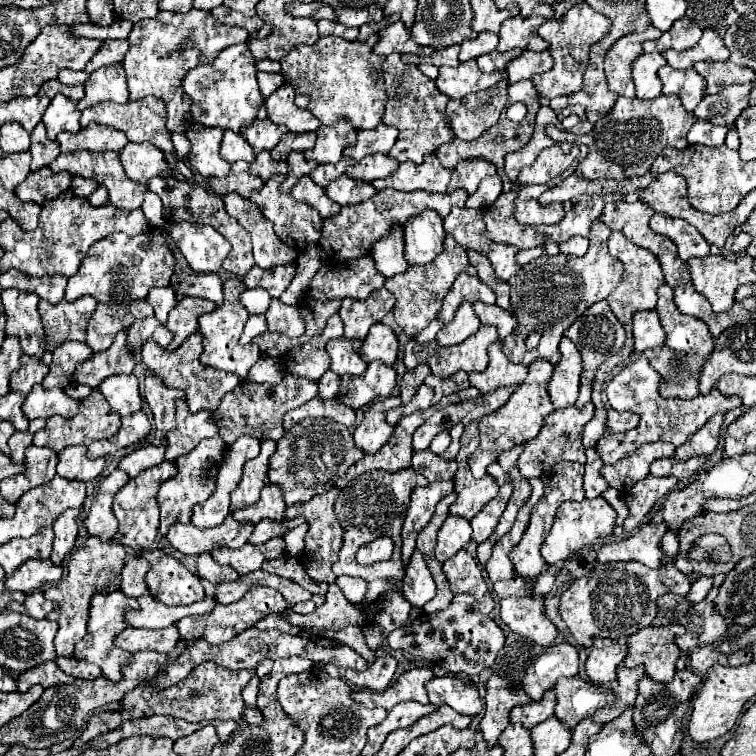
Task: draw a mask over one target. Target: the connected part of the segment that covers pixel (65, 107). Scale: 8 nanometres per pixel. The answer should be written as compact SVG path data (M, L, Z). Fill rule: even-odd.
M60 94L52 98L50 106L44 112L42 122L46 124L48 138L56 138L60 132L78 132L80 130L80 112L70 98Z

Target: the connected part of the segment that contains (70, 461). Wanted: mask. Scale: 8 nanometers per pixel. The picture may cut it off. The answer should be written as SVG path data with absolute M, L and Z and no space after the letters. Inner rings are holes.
M68 446L58 454L58 476L64 476L68 480L82 480L90 482L94 480L102 468L104 458L88 460L84 446Z

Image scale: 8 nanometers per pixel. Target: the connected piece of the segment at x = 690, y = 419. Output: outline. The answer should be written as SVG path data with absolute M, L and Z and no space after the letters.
M638 358L634 362L630 362L622 372L618 372L606 388L608 394L608 402L610 406L617 411L632 411L640 416L640 424L628 432L620 432L620 434L608 434L600 440L600 446L596 446L596 452L600 454L600 458L604 458L604 464L612 464L618 462L630 454L634 454L642 444L648 442L672 442L674 446L684 444L694 432L698 432L716 412L728 412L732 408L742 406L740 398L736 396L726 396L722 394L718 388L714 388L710 394L700 394L698 398L692 400L680 400L680 398L662 398L658 394L658 388L662 384L662 376L652 370L650 362L646 358Z

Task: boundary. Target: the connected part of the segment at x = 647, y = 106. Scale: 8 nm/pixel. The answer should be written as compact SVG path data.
M662 94L654 100L618 98L610 114L596 122L590 134L578 138L578 142L588 146L588 156L578 164L576 174L586 176L588 180L624 180L628 176L642 176L650 170L652 162L666 146L674 146L680 150L688 146L686 134L694 122L696 118L692 118L692 114L680 106L680 98L676 96Z

